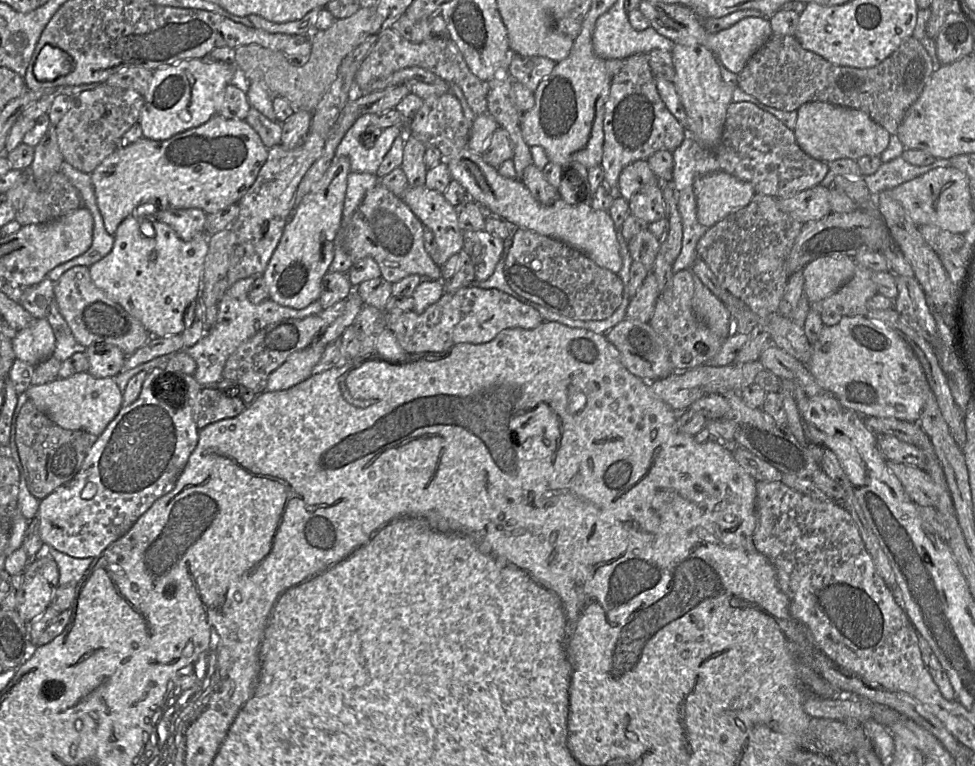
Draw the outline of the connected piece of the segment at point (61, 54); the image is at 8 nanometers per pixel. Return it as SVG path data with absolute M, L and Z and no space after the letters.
M45 45L40 51L33 73L39 81L51 81L69 74L73 69L73 60L63 50Z

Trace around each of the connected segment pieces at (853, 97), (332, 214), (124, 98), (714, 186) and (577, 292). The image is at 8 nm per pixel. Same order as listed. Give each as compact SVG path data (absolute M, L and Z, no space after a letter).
M773 34L737 74L737 86L764 105L781 111L797 111L803 104L815 101L860 110L890 135L894 135L905 112L918 99L933 72L931 57L914 36L906 39L893 54L877 66L859 69L830 63L818 54L804 49L794 36Z
M334 156L321 179L306 194L285 225L280 240L262 274L269 291L269 299L279 305L303 309L319 299L323 276L328 272L334 257L334 240L341 227L347 177L351 172L346 156Z
M107 83L99 84L92 90L84 91L72 97L69 110L56 126L58 145L64 161L81 172L91 174L105 158L119 147L120 139L124 133L134 124L139 123L143 104L144 96L135 90L124 90Z
M724 171L697 177L693 189L698 222L707 228L746 207L756 194L750 183Z
M513 228L504 275L511 289L522 297L520 301L533 302L554 313L583 321L610 317L621 304L624 290L617 273L598 266L587 255L560 240L526 228Z

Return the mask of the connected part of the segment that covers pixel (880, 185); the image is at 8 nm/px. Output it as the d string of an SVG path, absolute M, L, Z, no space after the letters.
M900 156L882 163L876 172L868 176L863 176L863 179L870 194L876 196L882 191L891 190L932 169L948 166L951 166L950 159L938 158L932 164L916 166L908 163Z

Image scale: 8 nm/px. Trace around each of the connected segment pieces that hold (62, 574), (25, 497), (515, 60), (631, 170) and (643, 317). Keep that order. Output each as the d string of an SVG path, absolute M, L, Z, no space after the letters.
M44 543L36 558L51 556L59 568L59 586L79 584L95 558L75 558Z
M26 393L18 395L18 403L12 418L10 443L11 443L13 453L10 454L10 457L14 460L20 474L17 508L25 518L27 518L28 520L32 520L37 516L40 500L34 497L28 489L26 477L25 477L25 471L22 466L18 454L16 442L15 442L16 421L17 421L18 414L21 408L23 407L23 399L25 397L26 397Z
M512 54L508 72L514 81L518 81L533 93L540 82L551 74L556 62L547 57L522 56Z
M646 160L635 161L626 166L618 180L617 193L629 201L647 184L658 184L659 179L650 169Z
M649 272L637 293L630 299L625 318L649 323L660 293L654 272Z

